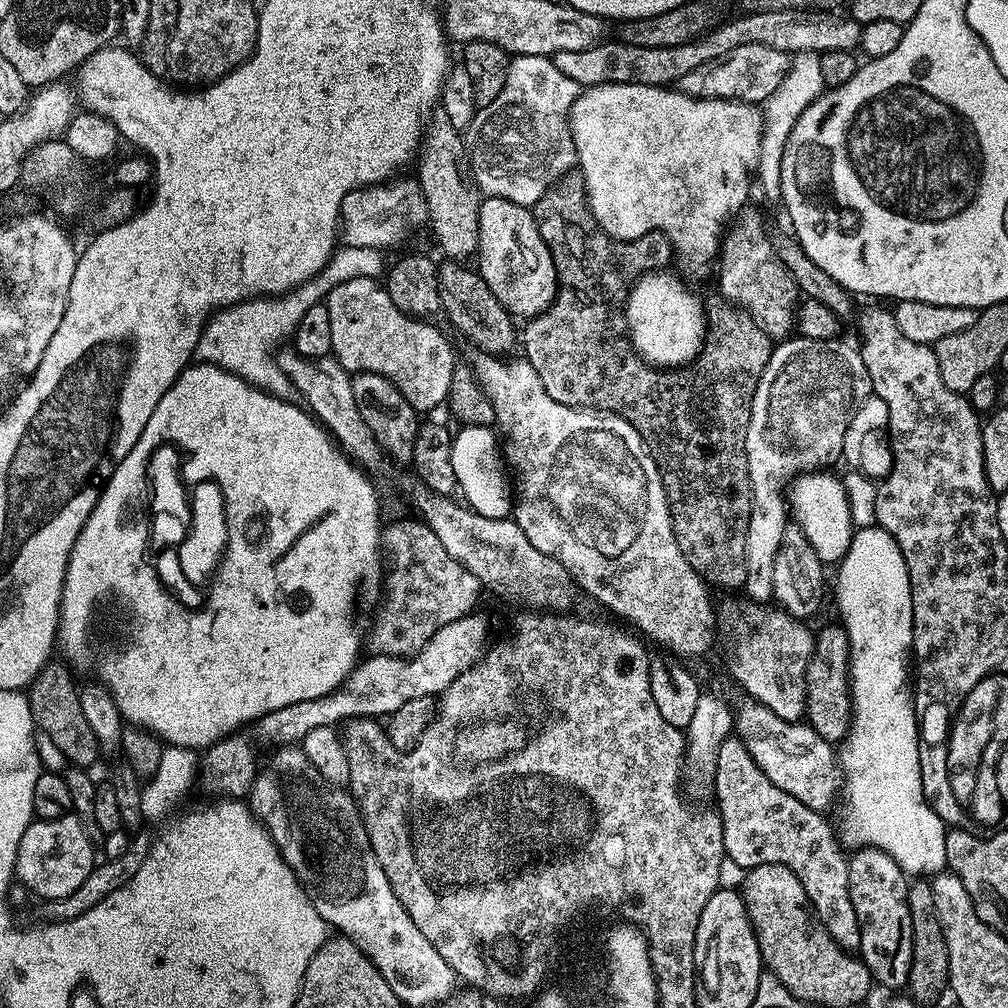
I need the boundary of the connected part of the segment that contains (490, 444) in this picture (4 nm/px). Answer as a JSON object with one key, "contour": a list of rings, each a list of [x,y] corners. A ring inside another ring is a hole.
{"contour":[[[467,425],[452,437],[452,461],[459,495],[472,511],[482,518],[509,519],[514,512],[514,488],[506,471],[506,461],[498,447],[498,436],[492,428]]]}

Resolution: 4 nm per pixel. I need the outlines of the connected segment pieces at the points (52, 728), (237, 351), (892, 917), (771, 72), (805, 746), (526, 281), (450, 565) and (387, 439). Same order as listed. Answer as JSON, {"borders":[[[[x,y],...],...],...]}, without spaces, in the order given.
{"borders":[[[[55,662],[44,665],[44,669],[36,675],[36,679],[26,692],[28,704],[32,708],[32,721],[37,729],[45,731],[50,736],[69,765],[88,770],[99,758],[102,747],[86,722],[85,715],[82,714],[79,694],[78,681],[72,677],[71,670],[66,665]]],[[[344,244],[337,247],[328,265],[316,275],[316,279],[299,284],[291,292],[275,298],[261,298],[233,304],[230,308],[219,309],[208,321],[204,333],[196,347],[196,356],[203,363],[217,364],[235,376],[241,376],[248,384],[254,384],[273,396],[288,398],[293,395],[292,383],[284,377],[277,361],[268,357],[267,348],[278,340],[291,337],[296,331],[298,322],[302,322],[302,314],[310,310],[310,306],[321,303],[334,286],[342,282],[350,282],[350,278],[370,278],[380,280],[385,275],[385,253],[379,248],[370,246],[350,246]]],[[[867,846],[857,849],[856,853],[848,856],[848,877],[850,902],[854,902],[854,914],[858,914],[860,927],[858,955],[879,987],[881,984],[884,988],[903,989],[908,983],[912,957],[909,877],[900,869],[898,862],[890,858],[890,854]]],[[[738,46],[738,50],[730,50],[730,54],[721,60],[712,60],[686,74],[678,81],[678,88],[688,96],[698,96],[702,100],[734,100],[760,106],[770,98],[770,94],[774,94],[774,90],[778,90],[778,86],[782,86],[782,80],[792,66],[792,59],[789,53],[774,50],[774,46]]],[[[759,706],[744,708],[735,713],[734,732],[743,740],[750,758],[778,786],[778,790],[786,790],[802,806],[810,806],[810,810],[824,814],[842,792],[842,764],[833,741],[824,740],[804,722],[793,722],[778,718],[776,714]]],[[[484,196],[478,210],[478,246],[475,257],[480,260],[478,271],[486,286],[490,286],[490,294],[494,294],[494,298],[498,298],[498,302],[502,302],[502,306],[513,317],[531,318],[542,314],[552,305],[552,299],[556,296],[554,258],[550,258],[550,250],[546,242],[542,242],[542,234],[531,207],[510,202],[506,198]]],[[[419,518],[411,519],[396,520],[382,532],[386,575],[382,603],[370,628],[371,651],[382,656],[413,656],[442,626],[469,615],[482,593],[480,580],[446,554],[434,530]]],[[[358,372],[352,376],[354,402],[358,406],[358,414],[362,414],[366,426],[378,438],[378,446],[388,455],[388,459],[397,465],[411,465],[414,454],[414,442],[420,437],[422,420],[416,417],[416,408],[404,397],[404,392],[397,381],[373,372]]]]}

